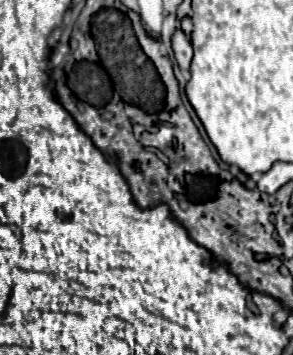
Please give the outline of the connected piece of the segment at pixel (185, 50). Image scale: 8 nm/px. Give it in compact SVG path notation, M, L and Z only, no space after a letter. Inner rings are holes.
M176 28L174 36L172 36L172 50L174 50L174 58L180 66L180 70L188 72L190 60L192 60L192 46L190 46L188 36L182 32L182 28Z

